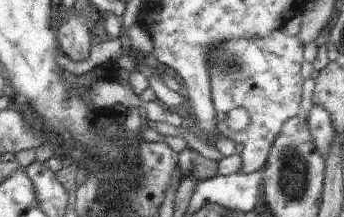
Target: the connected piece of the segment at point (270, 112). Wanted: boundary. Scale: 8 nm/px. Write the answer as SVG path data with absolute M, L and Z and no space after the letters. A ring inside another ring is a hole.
M279 28L265 37L233 38L224 46L217 47L209 59L218 133L241 145L242 174L255 173L265 166L273 139L281 133L283 123L292 117L304 116L301 65L304 63L305 46L298 35L289 35ZM237 107L243 107L249 113L249 125L243 131L233 131L225 123L229 111Z

